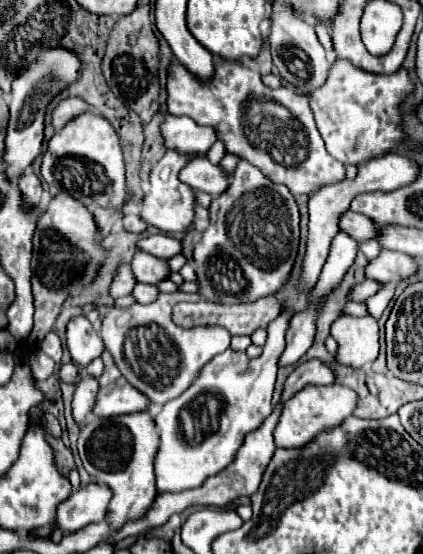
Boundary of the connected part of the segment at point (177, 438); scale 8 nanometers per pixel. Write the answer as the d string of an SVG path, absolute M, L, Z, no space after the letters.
M291 314L277 316L267 326L267 344L259 358L249 359L245 352L225 350L223 354L215 356L199 374L199 378L183 392L179 398L167 402L163 410L155 416L155 424L161 434L159 452L155 456L155 474L157 474L157 488L159 492L183 492L191 488L199 488L205 478L221 472L225 466L231 464L235 452L245 440L245 434L257 430L263 420L271 414L271 394L275 386L277 374L277 358L285 348L285 330L289 326Z

